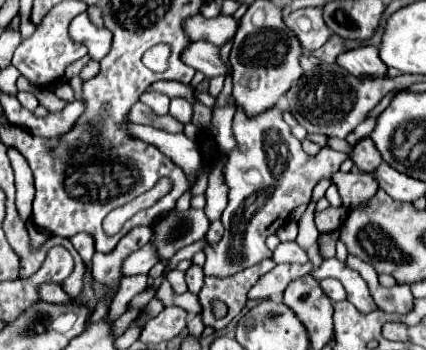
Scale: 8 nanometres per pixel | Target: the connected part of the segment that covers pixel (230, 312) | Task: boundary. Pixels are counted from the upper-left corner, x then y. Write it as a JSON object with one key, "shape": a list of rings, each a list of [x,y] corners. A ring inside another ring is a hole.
{"shape":[[[273,259],[261,261],[247,271],[241,271],[233,277],[225,279],[205,279],[205,285],[199,293],[199,301],[203,305],[203,323],[211,325],[213,329],[223,329],[227,323],[241,313],[241,309],[247,303],[247,291],[257,283],[261,275],[271,271],[275,267]],[[213,301],[223,301],[227,305],[227,315],[223,319],[213,317]]]}

